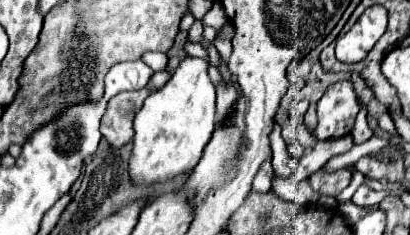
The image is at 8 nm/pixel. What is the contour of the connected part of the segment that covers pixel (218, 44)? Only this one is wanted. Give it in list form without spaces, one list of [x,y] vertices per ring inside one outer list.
[[[217,30],[217,38],[215,38],[215,48],[221,52],[223,60],[227,62],[229,60],[229,54],[231,54],[231,40],[229,38],[221,38],[221,30]]]

